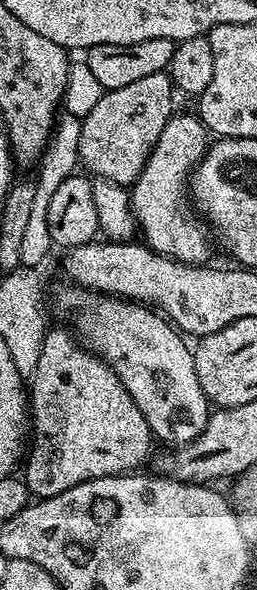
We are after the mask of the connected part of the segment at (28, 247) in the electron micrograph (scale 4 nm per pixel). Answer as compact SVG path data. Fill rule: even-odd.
M62 114L56 122L56 130L52 133L51 141L43 153L39 168L39 179L34 182L34 195L32 213L24 230L24 238L21 239L20 264L40 268L50 251L53 251L52 237L49 235L48 211L50 200L54 192L65 179L71 177L80 164L80 137L82 120L71 114ZM76 167L76 169L75 169Z

